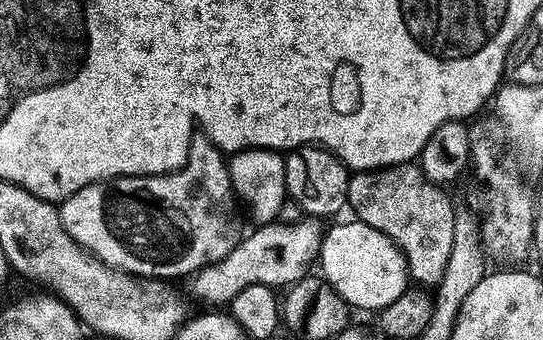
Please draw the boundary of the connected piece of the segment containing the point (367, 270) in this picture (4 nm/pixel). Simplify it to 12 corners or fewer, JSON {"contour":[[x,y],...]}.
{"contour":[[357,221],[325,232],[325,282],[381,312],[408,288],[406,256]]}

